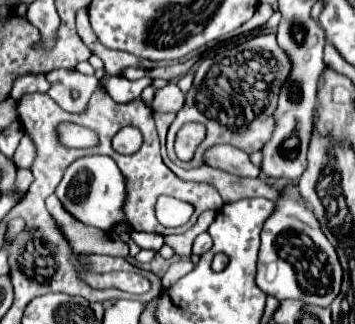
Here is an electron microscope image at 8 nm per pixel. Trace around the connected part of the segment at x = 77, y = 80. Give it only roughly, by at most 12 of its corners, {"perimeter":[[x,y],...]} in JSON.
{"perimeter":[[77,70],[47,74],[49,96],[67,112],[83,112],[99,88]]}

